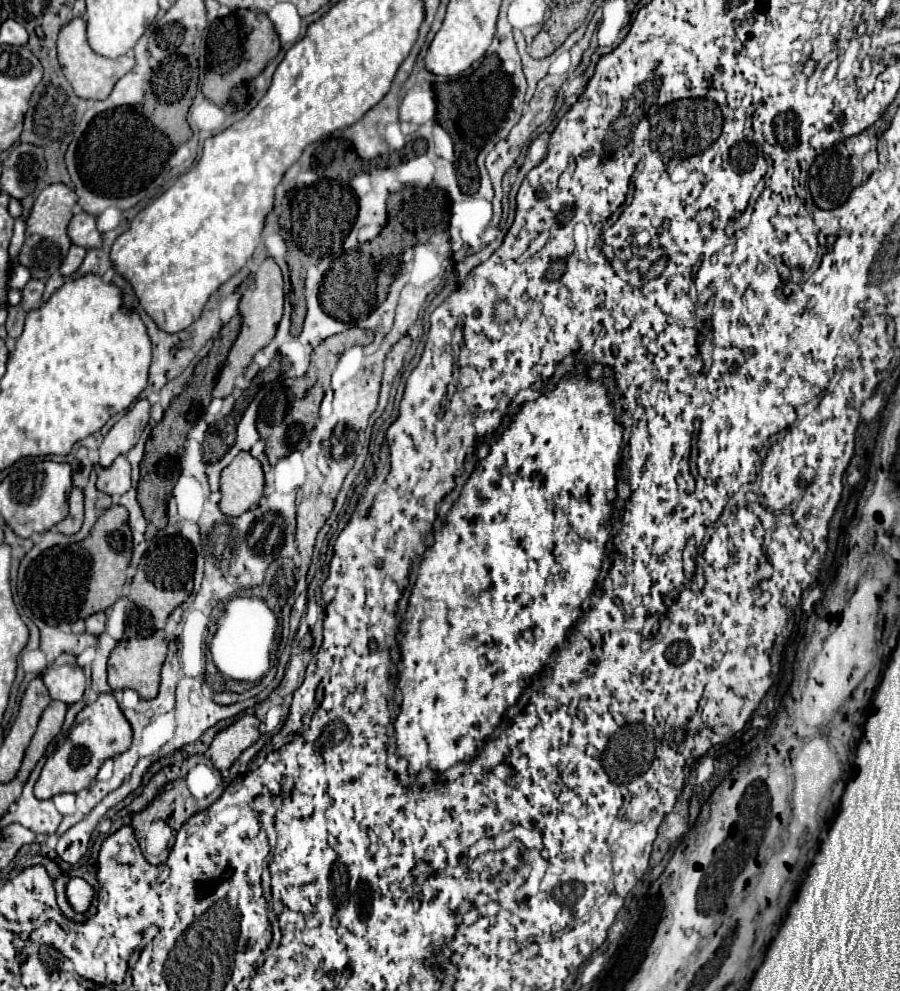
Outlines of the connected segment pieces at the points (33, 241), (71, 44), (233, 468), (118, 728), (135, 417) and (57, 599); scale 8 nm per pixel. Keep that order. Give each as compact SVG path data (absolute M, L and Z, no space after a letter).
M50 184L46 186L38 198L34 200L34 206L28 216L28 228L26 228L26 240L20 252L20 264L30 270L32 278L46 280L52 272L56 272L62 264L62 260L68 254L70 238L66 234L66 226L72 218L72 206L76 204L76 194L64 186L64 184Z
M74 18L70 20L58 36L58 60L62 66L62 72L66 76L66 80L72 84L76 96L80 98L92 98L92 100L104 100L110 96L112 86L134 66L134 58L132 56L120 56L120 58L104 58L96 52L92 52L92 48L86 42L86 22L82 18Z
M240 452L220 474L220 510L226 516L240 516L262 498L262 466L250 452Z
M110 692L100 694L96 702L86 704L78 712L78 716L72 724L72 730L64 742L64 750L58 748L52 756L46 758L46 764L34 786L34 796L40 800L46 800L46 798L52 798L62 792L76 794L76 792L88 788L92 784L92 780L96 778L104 760L126 752L130 742L132 742L132 728L130 728L128 720L124 718L124 714L120 712L116 698Z
M138 400L106 434L100 450L100 466L110 466L120 454L126 454L136 446L150 418L150 402Z
M110 506L92 526L86 540L68 546L52 546L40 552L26 568L22 594L26 606L36 618L50 626L60 622L76 622L94 612L112 606L124 588L124 570L132 556L132 534L128 528L128 510L124 506Z

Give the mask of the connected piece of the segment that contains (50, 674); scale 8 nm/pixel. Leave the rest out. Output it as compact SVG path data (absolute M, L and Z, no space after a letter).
M58 656L42 678L52 700L66 702L68 706L82 700L86 680L82 668L76 664L76 656Z

